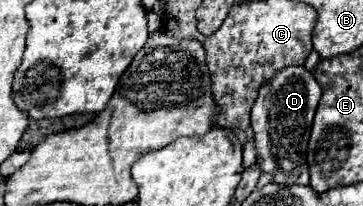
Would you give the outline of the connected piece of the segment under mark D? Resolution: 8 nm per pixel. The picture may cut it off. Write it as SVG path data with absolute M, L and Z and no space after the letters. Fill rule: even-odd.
M285 66L259 88L257 100L251 108L257 160L261 170L273 174L273 180L279 184L309 184L305 152L319 98L321 88L305 66Z

